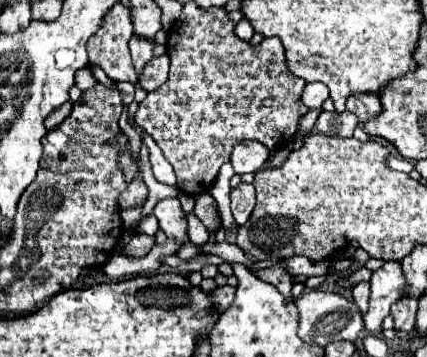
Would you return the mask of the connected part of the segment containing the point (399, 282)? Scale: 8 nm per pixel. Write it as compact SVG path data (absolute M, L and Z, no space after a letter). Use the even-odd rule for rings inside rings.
M386 262L370 278L370 310L364 316L366 330L382 338L380 324L388 316L388 308L404 296L408 296L408 290L400 262Z

